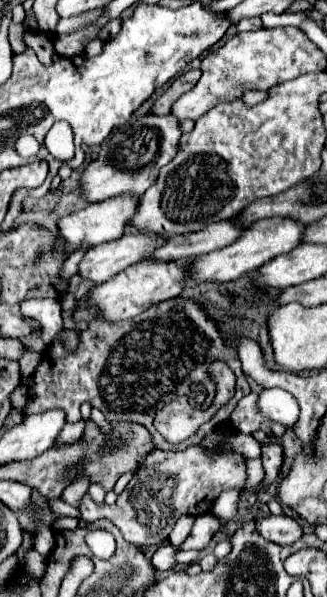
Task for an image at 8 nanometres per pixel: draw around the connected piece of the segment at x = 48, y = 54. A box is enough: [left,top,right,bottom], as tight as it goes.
[24,32,54,64]

